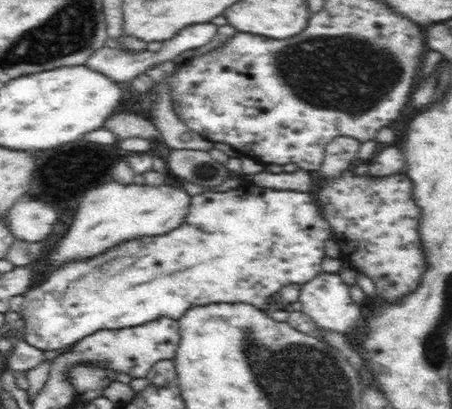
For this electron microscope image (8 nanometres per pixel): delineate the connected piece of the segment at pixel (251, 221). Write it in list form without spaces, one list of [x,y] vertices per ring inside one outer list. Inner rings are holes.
[[[230,189],[227,191],[203,191],[189,198],[188,212],[184,222],[162,236],[144,236],[140,240],[128,240],[118,244],[116,248],[91,257],[86,260],[67,261],[60,265],[58,269],[50,271],[44,282],[38,286],[26,289],[21,296],[24,303],[21,307],[21,318],[24,321],[22,341],[38,350],[60,350],[66,346],[74,346],[85,336],[90,336],[98,330],[118,330],[128,327],[137,327],[143,322],[154,320],[159,316],[168,316],[178,320],[190,307],[201,306],[210,303],[250,303],[258,309],[265,310],[267,307],[266,298],[270,294],[276,294],[283,286],[295,282],[303,285],[305,282],[316,278],[322,273],[320,266],[324,253],[324,240],[334,238],[331,226],[321,215],[320,206],[316,203],[312,192],[296,192],[295,190],[262,190],[262,194],[246,194],[240,196],[238,190]]]

